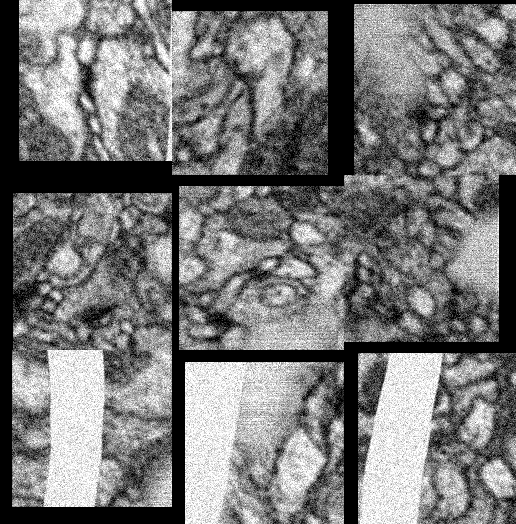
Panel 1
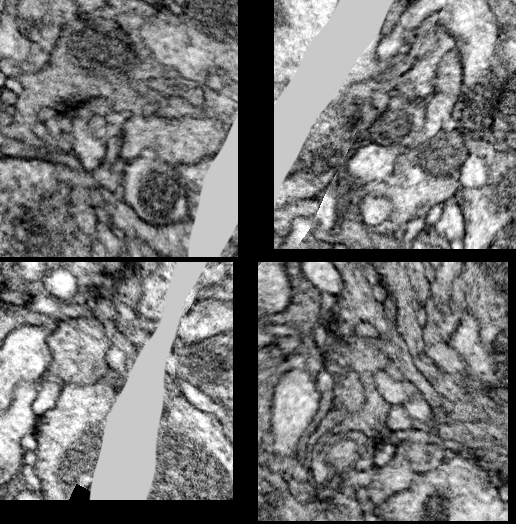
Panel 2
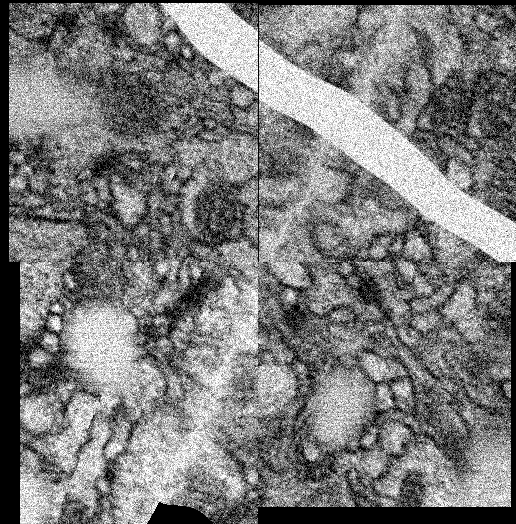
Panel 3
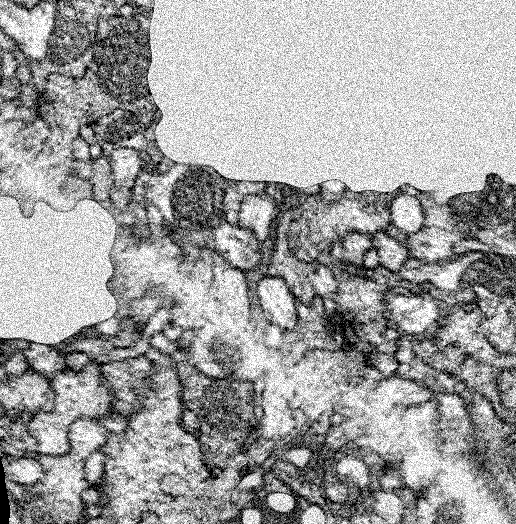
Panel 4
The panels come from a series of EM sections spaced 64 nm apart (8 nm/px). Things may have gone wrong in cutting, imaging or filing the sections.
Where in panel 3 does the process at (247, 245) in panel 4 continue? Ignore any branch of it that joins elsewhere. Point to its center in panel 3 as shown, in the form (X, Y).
(241, 258)

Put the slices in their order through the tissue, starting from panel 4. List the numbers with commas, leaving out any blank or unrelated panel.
4, 3, 2, 1

